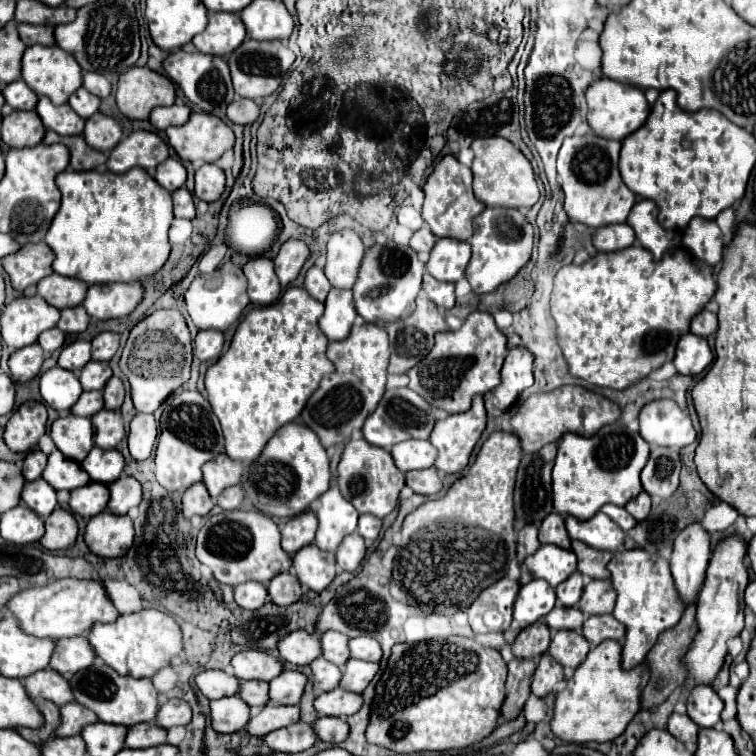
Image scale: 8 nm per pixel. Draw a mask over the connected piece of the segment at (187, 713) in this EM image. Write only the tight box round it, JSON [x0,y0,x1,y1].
[156,698,192,728]

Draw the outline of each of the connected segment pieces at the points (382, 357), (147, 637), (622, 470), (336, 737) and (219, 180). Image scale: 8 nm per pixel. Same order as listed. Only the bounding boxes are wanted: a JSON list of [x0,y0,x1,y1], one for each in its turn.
[[300,324,390,448],[88,608,184,678],[552,422,650,520],[312,718,350,744],[196,164,224,202]]

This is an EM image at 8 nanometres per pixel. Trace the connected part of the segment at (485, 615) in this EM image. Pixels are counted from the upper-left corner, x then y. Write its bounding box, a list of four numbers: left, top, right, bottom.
[468,578,520,634]

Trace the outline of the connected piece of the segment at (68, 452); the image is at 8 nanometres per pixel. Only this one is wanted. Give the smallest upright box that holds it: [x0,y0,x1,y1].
[50,414,94,462]

